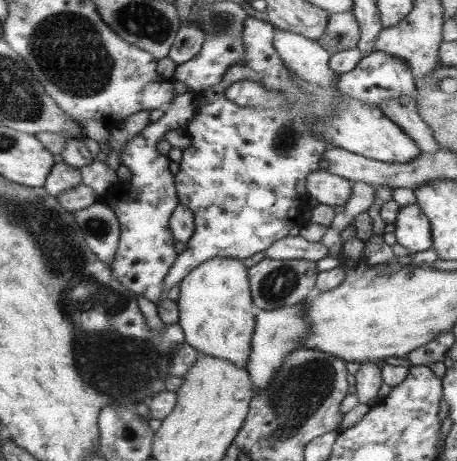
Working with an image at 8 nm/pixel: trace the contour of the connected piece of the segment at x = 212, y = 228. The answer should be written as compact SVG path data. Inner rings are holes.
M248 16L241 33L245 49L243 60L228 68L216 85L194 93L197 112L184 128L190 141L189 149L182 151L179 170L173 175L178 201L192 211L194 227L191 236L185 241L184 250L177 254L163 277L160 300L199 263L216 256L246 259L253 253L264 251L276 240L286 237L292 227L300 227L303 224L300 211L304 209L304 201L308 200L305 179L308 173L319 168L320 158L328 147L315 133L315 129L311 129L310 122L305 121L304 112L309 110L309 101L299 87L289 80L290 71L276 55L272 38L272 25ZM244 78L264 85L266 89L282 92L287 97L289 105L285 105L283 109L268 110L239 106L230 102L224 96L224 89Z

